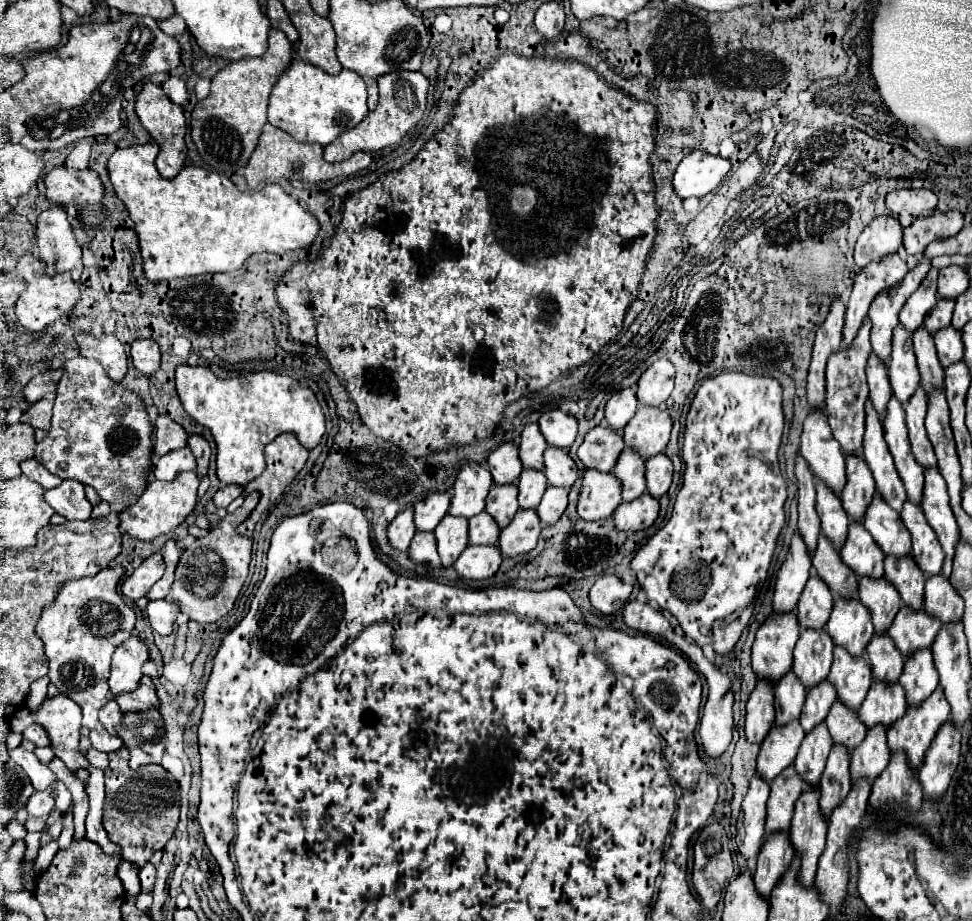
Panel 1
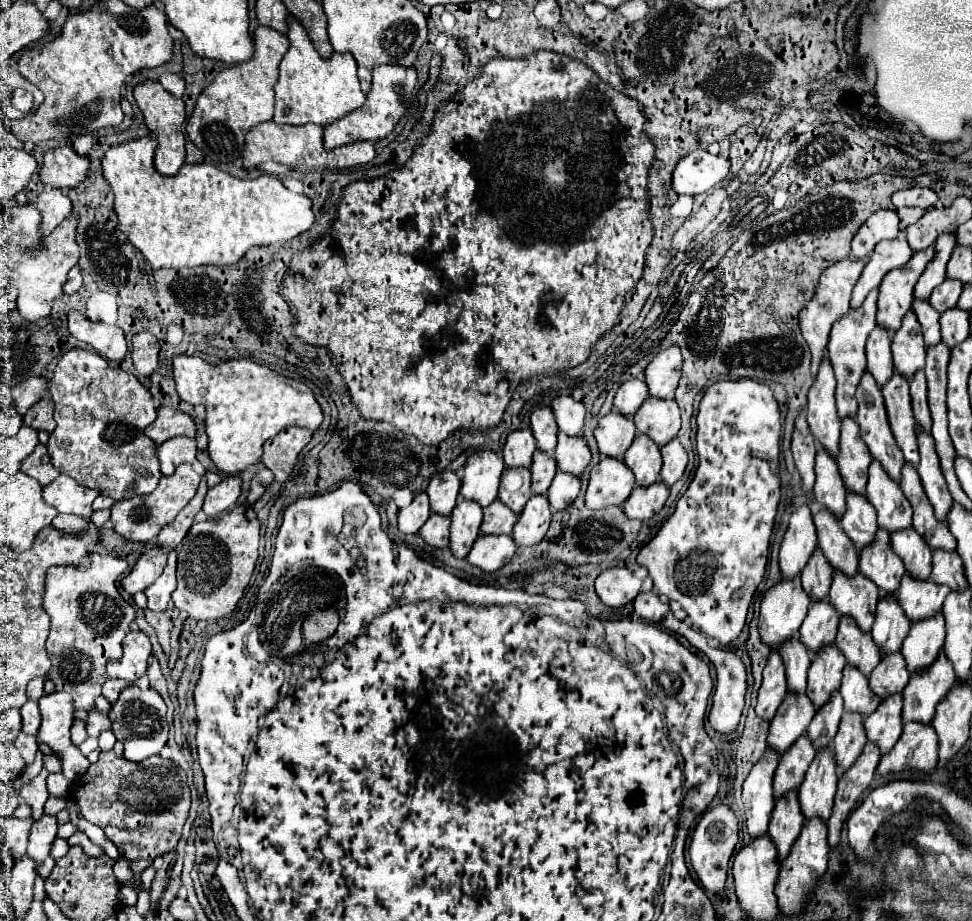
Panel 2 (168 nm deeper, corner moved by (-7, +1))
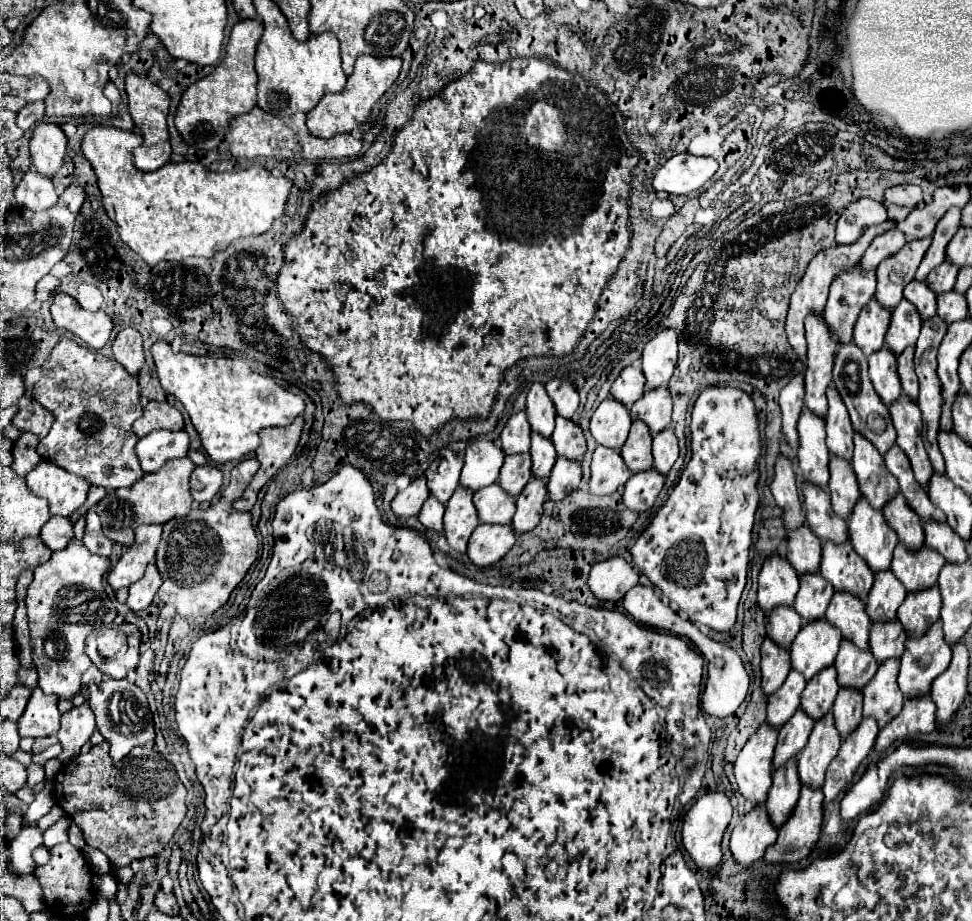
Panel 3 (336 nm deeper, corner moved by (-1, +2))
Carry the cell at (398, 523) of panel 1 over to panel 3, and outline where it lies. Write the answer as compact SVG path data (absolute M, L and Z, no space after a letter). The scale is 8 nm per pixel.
M422 474L418 478L414 478L406 490L396 494L396 498L392 500L392 510L398 518L416 516L428 496L430 494L428 494L428 486L426 486L426 478Z

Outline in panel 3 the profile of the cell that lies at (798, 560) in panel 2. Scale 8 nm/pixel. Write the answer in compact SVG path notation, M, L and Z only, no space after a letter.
M778 454L778 460L774 464L776 476L770 484L770 490L776 498L776 504L784 510L784 524L788 530L798 528L806 522L806 518L800 512L800 494L796 490L796 476L792 470L792 464L786 454Z

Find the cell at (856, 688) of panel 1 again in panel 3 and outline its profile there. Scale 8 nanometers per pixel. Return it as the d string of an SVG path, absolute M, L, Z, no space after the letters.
M834 592L826 620L842 630L842 636L852 640L858 648L868 650L868 632L870 632L870 618L866 614L864 602L860 598L852 598L850 594Z

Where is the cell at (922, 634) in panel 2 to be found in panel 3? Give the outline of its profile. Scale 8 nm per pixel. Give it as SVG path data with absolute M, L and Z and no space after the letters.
M932 586L932 590L908 592L904 604L900 604L898 620L902 622L908 636L918 638L928 630L932 622L940 618L940 606L942 598L938 586Z

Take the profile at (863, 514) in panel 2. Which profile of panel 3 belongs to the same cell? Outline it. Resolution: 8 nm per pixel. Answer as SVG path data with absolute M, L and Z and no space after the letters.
M840 456L830 458L830 482L828 492L832 496L832 508L836 514L840 514L844 520L848 520L856 500L860 498L856 474L852 470L850 462L844 462Z

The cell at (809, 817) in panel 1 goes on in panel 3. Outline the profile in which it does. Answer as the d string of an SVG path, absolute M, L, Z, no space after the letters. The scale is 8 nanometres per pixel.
M824 714L824 718L820 718L820 722L814 724L808 744L798 754L800 780L812 788L822 788L826 768L838 754L840 744L842 738L834 726L832 714Z

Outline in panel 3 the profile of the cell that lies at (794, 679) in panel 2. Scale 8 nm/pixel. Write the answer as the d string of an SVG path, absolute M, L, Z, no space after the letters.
M778 606L772 614L766 614L766 634L784 648L790 648L802 624L802 618L792 610L792 606Z

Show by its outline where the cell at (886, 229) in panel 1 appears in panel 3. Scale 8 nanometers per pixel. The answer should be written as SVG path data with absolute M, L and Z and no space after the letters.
M870 198L854 200L838 218L836 224L836 244L852 244L860 234L872 226L886 222L886 208L882 202Z

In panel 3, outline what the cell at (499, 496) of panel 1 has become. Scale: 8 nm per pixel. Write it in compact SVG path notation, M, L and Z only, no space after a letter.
M510 454L504 460L504 466L500 470L500 486L510 494L510 496L518 496L522 492L522 488L526 486L526 482L532 476L532 460L530 454Z

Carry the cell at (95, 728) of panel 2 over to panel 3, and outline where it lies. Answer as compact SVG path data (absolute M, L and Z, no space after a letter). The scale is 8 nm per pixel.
M88 702L82 706L74 706L70 712L62 714L62 726L56 734L62 744L62 752L58 760L64 764L64 762L70 762L74 756L78 756L80 748L90 740L90 734L94 730L96 730L94 714Z

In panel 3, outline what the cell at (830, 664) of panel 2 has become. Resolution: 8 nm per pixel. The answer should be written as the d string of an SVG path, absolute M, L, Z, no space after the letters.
M820 618L820 622L808 622L800 628L800 634L792 640L792 668L806 680L818 674L822 668L834 662L840 646L840 630Z

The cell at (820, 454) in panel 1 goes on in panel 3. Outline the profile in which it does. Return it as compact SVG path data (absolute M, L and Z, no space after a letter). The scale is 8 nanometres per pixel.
M808 314L806 322L808 358L806 358L806 398L804 404L814 414L826 416L826 388L832 382L832 360L836 352L836 338L822 320L822 314Z

